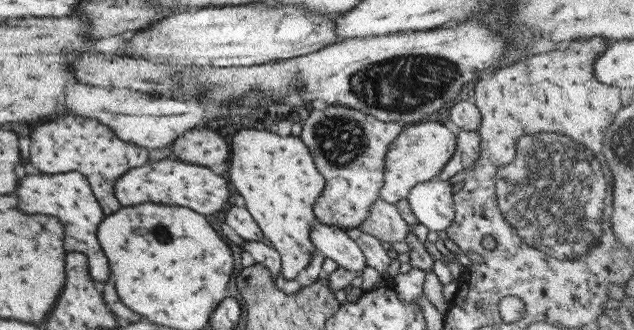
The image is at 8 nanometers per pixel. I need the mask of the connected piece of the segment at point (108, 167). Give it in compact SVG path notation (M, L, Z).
M64 117L52 123L36 127L30 135L30 163L42 173L66 173L80 171L92 185L92 191L104 211L104 215L120 209L114 197L114 181L128 169L148 163L148 148L128 145L120 141L109 127L86 117Z

